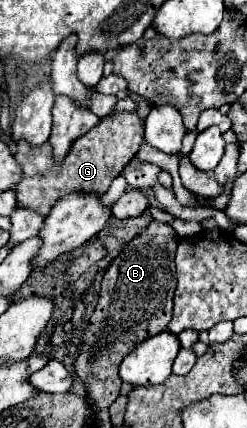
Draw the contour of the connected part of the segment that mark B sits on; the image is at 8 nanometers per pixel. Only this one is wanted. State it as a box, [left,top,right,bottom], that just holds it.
[75,222,177,410]

